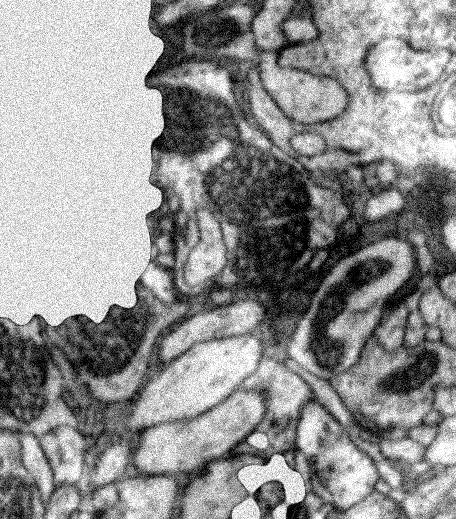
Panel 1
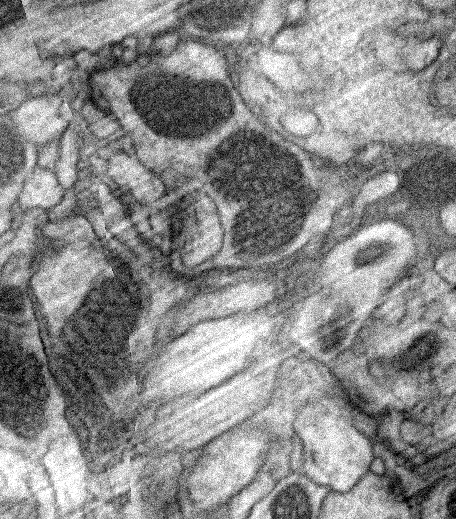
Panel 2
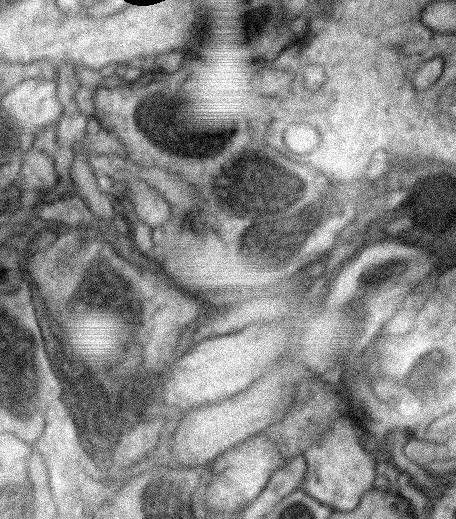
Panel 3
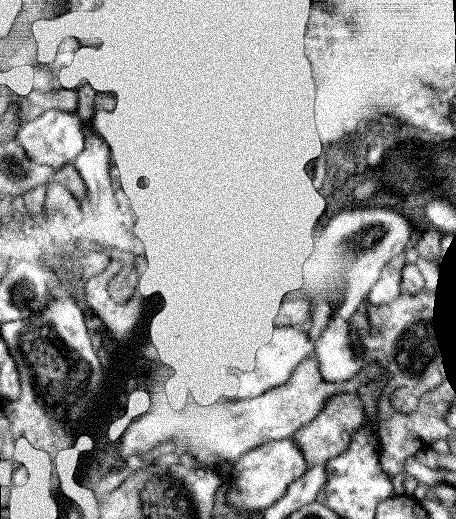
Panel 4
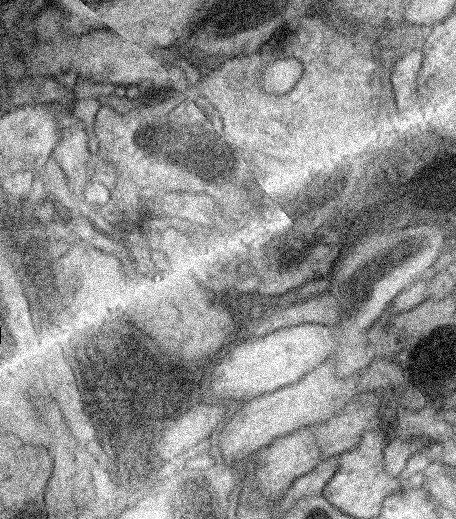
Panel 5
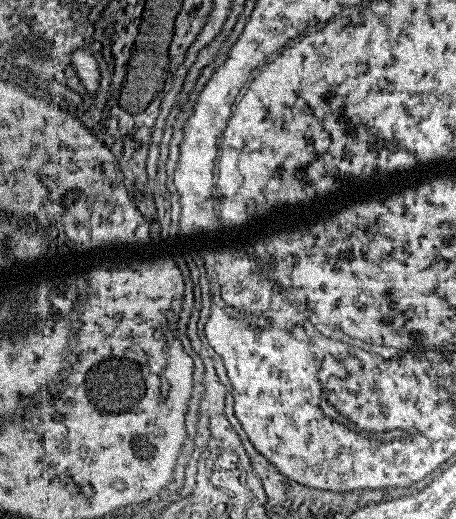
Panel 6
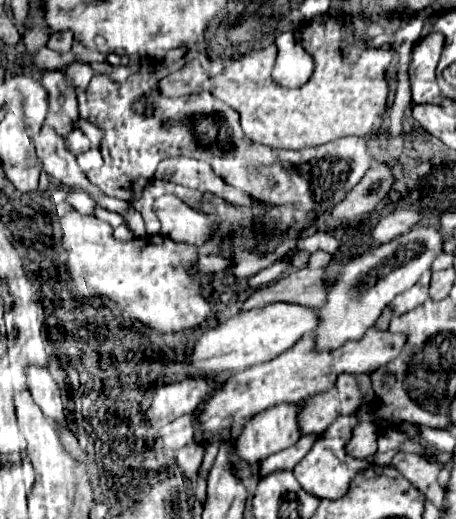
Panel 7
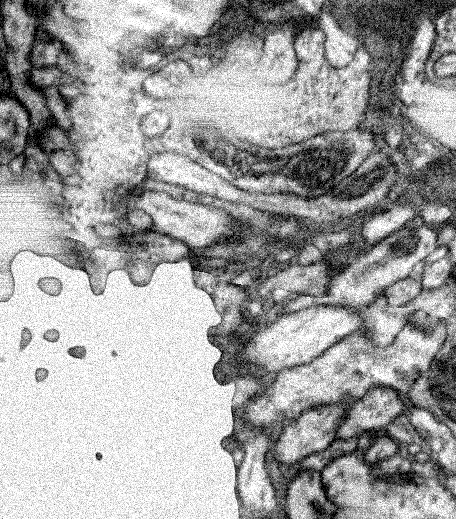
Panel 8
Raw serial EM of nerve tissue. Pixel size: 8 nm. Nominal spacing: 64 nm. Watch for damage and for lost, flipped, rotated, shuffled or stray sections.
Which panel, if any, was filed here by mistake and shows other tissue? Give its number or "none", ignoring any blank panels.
6

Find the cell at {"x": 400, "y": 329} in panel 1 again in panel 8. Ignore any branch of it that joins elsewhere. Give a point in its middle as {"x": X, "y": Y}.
{"x": 398, "y": 295}

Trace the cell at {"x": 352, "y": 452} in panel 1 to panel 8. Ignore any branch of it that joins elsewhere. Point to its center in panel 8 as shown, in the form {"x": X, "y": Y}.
{"x": 347, "y": 480}

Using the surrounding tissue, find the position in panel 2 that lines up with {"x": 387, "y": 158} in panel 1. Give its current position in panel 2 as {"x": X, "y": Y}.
{"x": 383, "y": 140}

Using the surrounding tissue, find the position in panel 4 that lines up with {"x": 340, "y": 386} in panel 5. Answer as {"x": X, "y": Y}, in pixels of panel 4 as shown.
{"x": 331, "y": 389}

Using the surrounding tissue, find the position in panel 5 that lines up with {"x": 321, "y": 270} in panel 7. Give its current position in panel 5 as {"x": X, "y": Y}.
{"x": 327, "y": 265}

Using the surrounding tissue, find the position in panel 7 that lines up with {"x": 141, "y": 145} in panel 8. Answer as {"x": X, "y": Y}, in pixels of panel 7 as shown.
{"x": 155, "y": 148}

